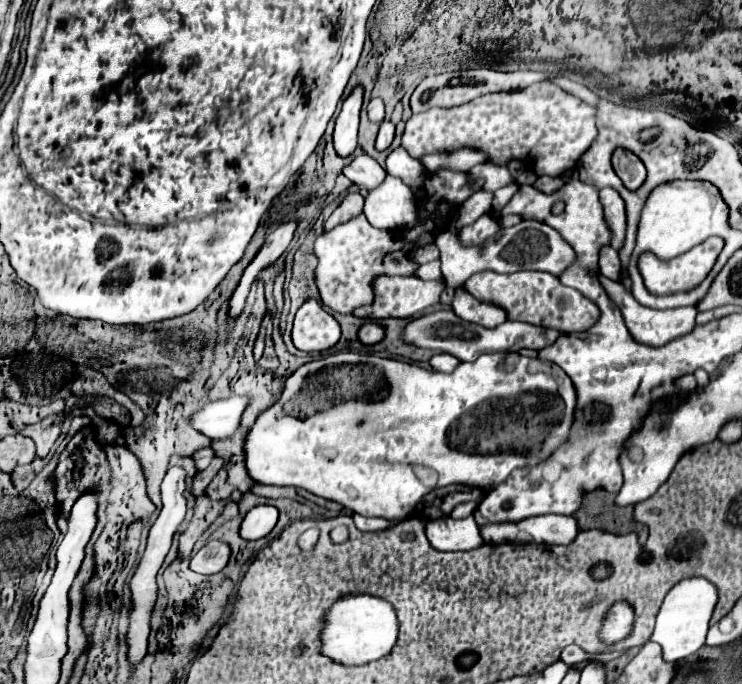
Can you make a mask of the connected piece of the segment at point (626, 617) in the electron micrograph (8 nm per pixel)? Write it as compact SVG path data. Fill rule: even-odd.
M615 601L603 617L599 629L599 641L605 645L615 645L631 635L635 623L635 611L627 601Z

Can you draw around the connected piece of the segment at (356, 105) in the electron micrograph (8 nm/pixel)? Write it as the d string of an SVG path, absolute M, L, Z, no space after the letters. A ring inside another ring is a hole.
M355 85L355 89L343 101L341 113L335 123L335 151L341 157L347 157L357 147L357 129L359 129L359 111L363 105L363 87Z

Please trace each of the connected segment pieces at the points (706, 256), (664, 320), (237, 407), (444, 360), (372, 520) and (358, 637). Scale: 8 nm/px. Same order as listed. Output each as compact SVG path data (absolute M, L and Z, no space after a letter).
M709 237L703 243L699 243L697 247L693 247L691 251L687 251L687 253L683 253L671 261L657 259L653 253L641 253L637 267L639 267L639 273L643 277L643 283L647 285L647 291L655 293L655 295L673 295L673 293L691 291L691 289L699 287L701 281L711 273L723 245L725 243L721 237Z
M599 277L603 287L607 289L609 297L615 301L615 305L619 307L624 318L625 325L631 333L631 337L643 345L651 345L651 347L659 347L659 345L667 345L667 341L673 341L675 337L683 337L683 333L689 333L695 327L695 315L697 309L695 307L681 307L681 309L665 309L665 311L655 311L649 307L639 305L633 295L623 287L623 283L615 283L609 281L607 277Z
M231 397L225 401L211 401L189 415L189 425L207 435L209 439L225 439L239 427L243 409L247 407L245 397Z
M445 353L435 355L429 363L431 363L431 367L433 367L435 371L443 371L443 373L451 373L451 371L459 365L459 361L457 361L453 355L445 355Z
M353 515L353 519L359 531L383 531L403 521L403 519L377 519L377 517L361 517L361 515Z
M367 593L347 595L335 601L335 605L327 609L327 615L323 615L319 653L323 653L323 657L331 657L331 661L337 661L341 665L359 667L387 657L387 653L391 653L391 649L395 647L397 635L399 619L389 601Z

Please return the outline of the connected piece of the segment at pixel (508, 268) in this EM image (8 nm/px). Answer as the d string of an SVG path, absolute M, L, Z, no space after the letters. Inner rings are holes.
M521 221L509 229L503 229L489 237L481 247L467 247L461 243L455 231L443 231L437 237L437 249L441 253L441 271L446 282L464 285L465 281L479 271L495 271L495 273L515 273L515 271L547 271L547 273L563 273L573 261L573 249L559 237L559 233L545 223L537 221Z

